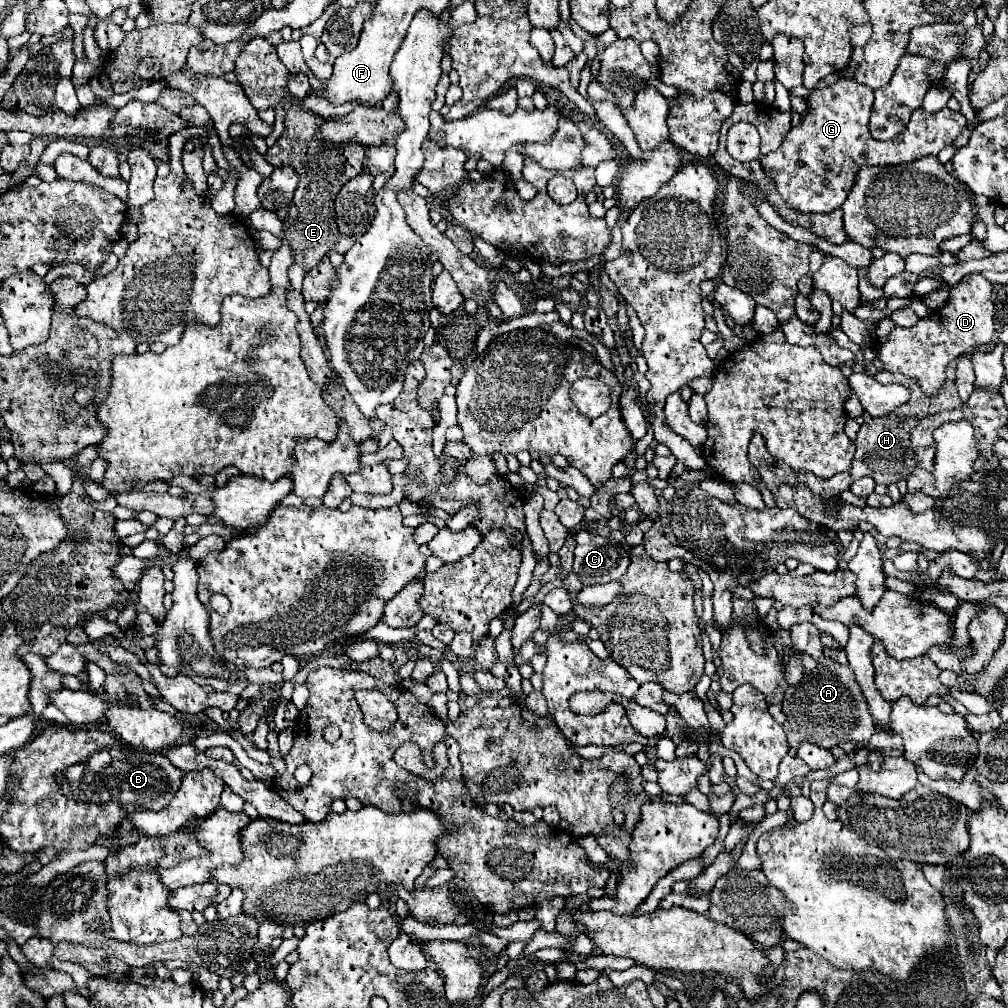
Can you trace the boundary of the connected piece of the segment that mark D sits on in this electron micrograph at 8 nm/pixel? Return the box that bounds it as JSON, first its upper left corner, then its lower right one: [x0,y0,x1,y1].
[876,274,996,396]

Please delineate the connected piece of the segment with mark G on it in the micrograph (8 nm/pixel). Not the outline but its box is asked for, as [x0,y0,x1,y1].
[760,78,966,212]

